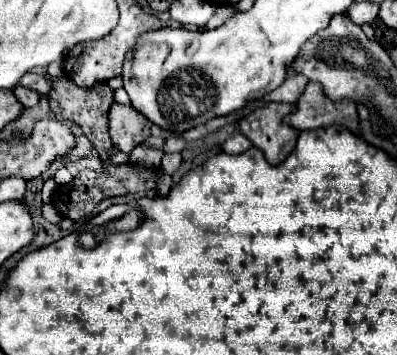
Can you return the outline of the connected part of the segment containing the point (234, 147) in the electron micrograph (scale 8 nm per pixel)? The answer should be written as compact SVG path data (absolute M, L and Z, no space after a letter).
M235 134L235 136L227 138L225 144L223 144L223 150L227 154L241 154L241 152L245 152L249 148L251 148L251 142L243 134Z

